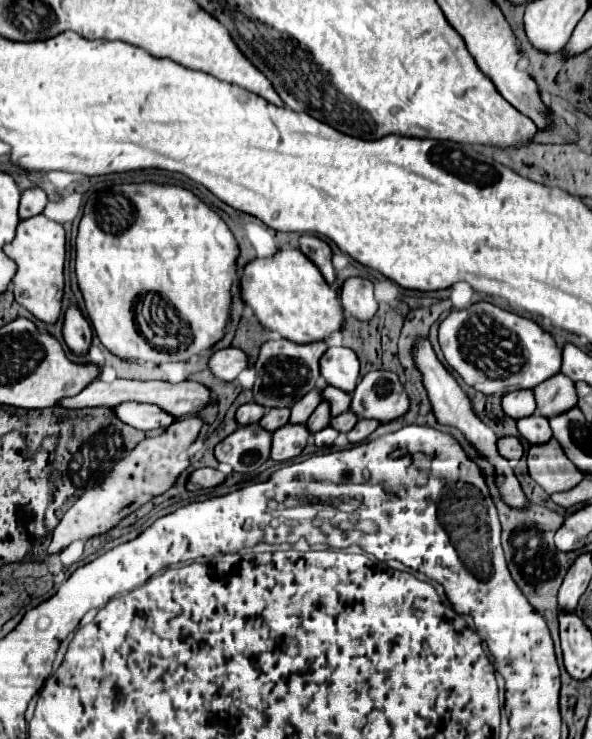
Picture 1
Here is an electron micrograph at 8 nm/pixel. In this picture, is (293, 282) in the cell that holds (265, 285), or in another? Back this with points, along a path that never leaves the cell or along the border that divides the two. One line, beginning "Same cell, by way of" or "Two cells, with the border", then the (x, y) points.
Same cell, by way of (273, 292)

